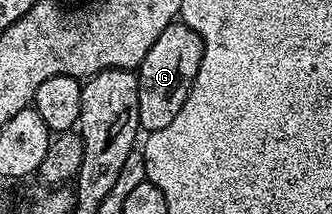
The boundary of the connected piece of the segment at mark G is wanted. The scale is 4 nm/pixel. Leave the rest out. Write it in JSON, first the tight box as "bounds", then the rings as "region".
{"bounds":[137,20,202,127],"region":[[[181,20],[171,22],[160,36],[156,36],[156,44],[148,48],[148,56],[137,68],[138,77],[138,110],[139,123],[154,122],[155,127],[165,126],[180,112],[192,84],[196,80],[196,72],[202,59],[202,38],[190,26]]]}

